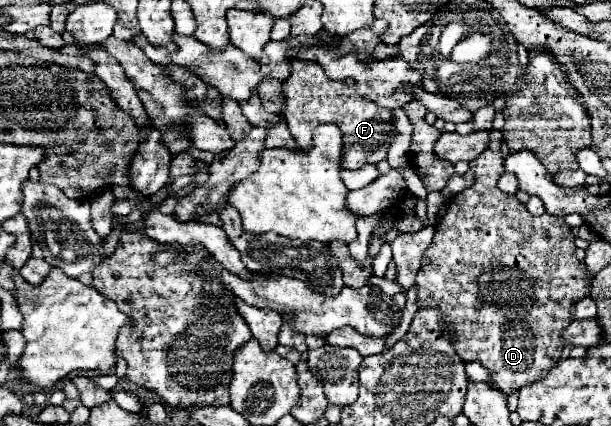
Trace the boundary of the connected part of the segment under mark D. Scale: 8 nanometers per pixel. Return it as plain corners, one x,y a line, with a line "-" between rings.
492,130
492,146
488,146
480,158
470,162
476,182
468,190
450,198
446,214
436,224
434,238
422,256
416,288
418,308
438,308
442,316
448,318
444,332
452,340
452,346
462,361
478,360
492,372
492,386
508,394
528,382
546,378
548,370
560,360
564,348
560,342
560,330
572,320
572,304
588,296
590,276
584,262
574,254
574,236
564,218
550,214
534,218
514,194
504,194
496,186
504,172
500,146
502,134

